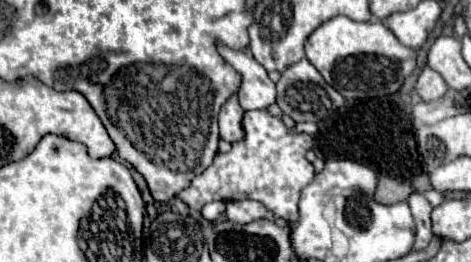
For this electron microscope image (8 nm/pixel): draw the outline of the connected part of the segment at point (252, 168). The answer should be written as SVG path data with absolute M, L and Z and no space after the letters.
M264 109L246 111L242 119L244 137L232 143L228 153L218 153L210 167L192 179L190 187L178 191L178 199L190 209L202 209L210 201L232 201L232 199L254 199L260 201L276 217L284 217L288 223L298 221L298 197L314 177L314 167L306 159L306 151L312 147L312 137L292 135L288 127L272 117Z

